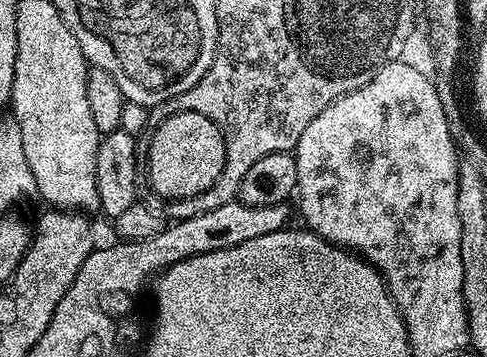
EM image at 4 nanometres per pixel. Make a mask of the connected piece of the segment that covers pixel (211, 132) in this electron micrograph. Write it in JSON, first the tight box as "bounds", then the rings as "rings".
{"bounds":[145,113,226,201],"rings":[[[182,113],[165,123],[162,136],[147,148],[145,155],[152,187],[161,196],[180,201],[207,191],[216,183],[224,166],[226,145],[218,125],[211,119]]]}

